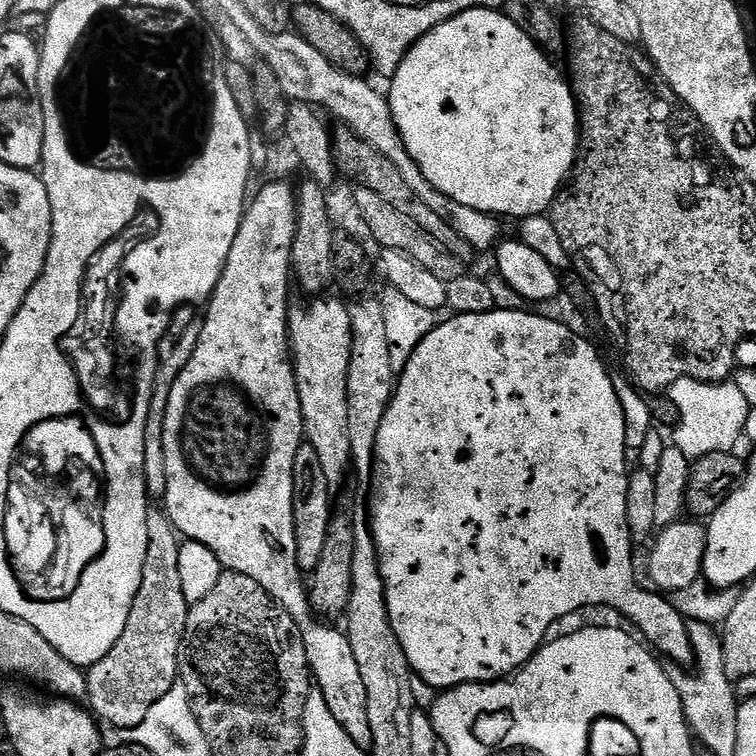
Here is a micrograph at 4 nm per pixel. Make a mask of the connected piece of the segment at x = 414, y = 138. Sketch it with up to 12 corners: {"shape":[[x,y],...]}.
{"shape":[[503,11],[423,36],[386,92],[426,182],[547,213],[576,93]]}

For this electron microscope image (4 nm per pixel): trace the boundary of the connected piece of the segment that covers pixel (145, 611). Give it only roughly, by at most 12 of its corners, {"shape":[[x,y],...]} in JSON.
{"shape":[[149,511],[130,618],[86,672],[105,725],[138,726],[177,683],[190,607],[182,540]]}

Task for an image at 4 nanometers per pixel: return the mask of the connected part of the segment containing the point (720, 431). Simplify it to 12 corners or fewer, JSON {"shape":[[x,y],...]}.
{"shape":[[682,378],[674,447],[695,458],[730,452],[750,409],[734,382]]}

